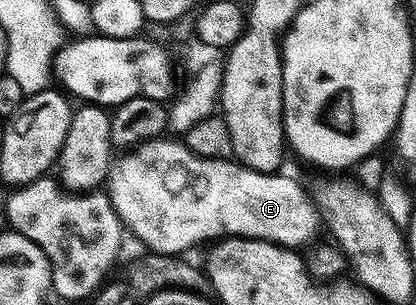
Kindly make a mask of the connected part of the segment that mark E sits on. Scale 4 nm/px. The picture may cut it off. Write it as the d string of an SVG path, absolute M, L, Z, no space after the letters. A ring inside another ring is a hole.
M161 136L152 139L151 142L144 143L140 147L134 148L129 152L123 153L111 167L110 173L106 179L106 193L108 199L114 204L114 208L118 212L120 221L124 223L125 227L136 238L141 238L145 242L147 249L151 253L183 255L191 246L196 246L199 242L207 243L209 240L219 240L222 238L257 238L263 242L273 242L275 246L287 246L289 248L307 247L313 241L312 237L322 228L322 214L318 209L315 201L311 202L308 199L308 194L285 172L273 172L271 174L263 174L257 170L252 170L249 166L241 166L235 160L227 158L203 158L194 152L190 152L190 148L185 146L183 141L176 140L171 142L168 136Z

